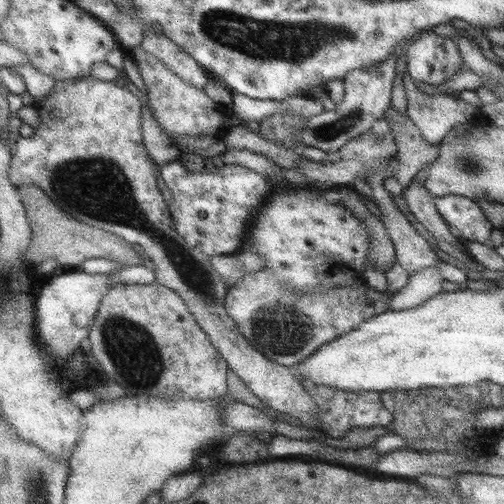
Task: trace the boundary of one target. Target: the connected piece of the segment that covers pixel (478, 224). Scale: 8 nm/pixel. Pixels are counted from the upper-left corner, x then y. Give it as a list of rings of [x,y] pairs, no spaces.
[[[461,194],[433,196],[434,204],[442,218],[456,230],[460,230],[461,239],[482,244],[490,240],[493,224],[486,218],[484,210],[474,199]]]

